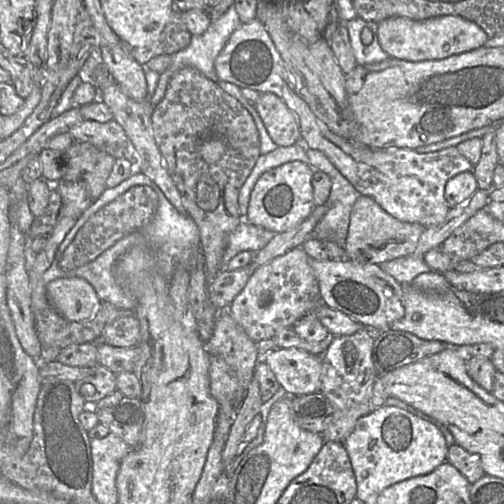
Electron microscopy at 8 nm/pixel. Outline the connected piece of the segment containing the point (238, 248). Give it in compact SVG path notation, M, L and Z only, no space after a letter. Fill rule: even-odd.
M242 219L237 228L229 235L223 256L223 269L228 262L242 251L257 253L275 236L275 233L255 226Z

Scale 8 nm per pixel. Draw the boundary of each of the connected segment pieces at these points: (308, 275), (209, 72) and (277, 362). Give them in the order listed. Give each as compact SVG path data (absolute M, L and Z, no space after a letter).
M297 247L256 269L227 310L249 338L259 342L272 339L280 329L293 328L302 317L321 304L311 258Z
M233 4L220 18L212 21L203 34L192 35L189 45L172 54L169 67L160 74L156 90L150 98L152 106L156 106L163 99L170 79L183 67L194 67L215 83L222 81L216 75L214 62L240 25Z
M279 348L260 361L267 364L288 396L297 397L320 391L322 356L296 348Z

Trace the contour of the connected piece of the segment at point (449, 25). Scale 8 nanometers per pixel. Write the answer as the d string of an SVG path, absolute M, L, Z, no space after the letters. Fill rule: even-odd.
M455 15L412 20L390 17L378 23L378 41L381 48L392 58L407 61L444 59L451 55L469 52L482 47L488 35L476 23Z

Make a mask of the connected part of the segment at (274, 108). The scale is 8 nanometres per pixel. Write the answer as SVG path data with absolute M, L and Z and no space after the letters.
M270 92L261 93L255 109L277 146L288 147L299 142L301 133L297 117L280 97Z

